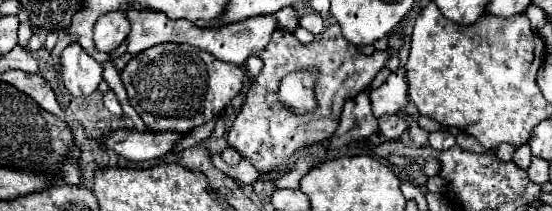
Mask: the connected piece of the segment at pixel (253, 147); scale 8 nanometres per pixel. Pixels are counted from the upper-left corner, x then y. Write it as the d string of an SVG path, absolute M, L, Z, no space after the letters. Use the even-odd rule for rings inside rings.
M329 25L325 35L309 45L299 45L293 33L277 29L269 45L259 53L265 67L261 75L255 79L255 83L251 85L245 97L245 103L241 107L241 113L237 115L233 127L229 129L229 137L227 137L229 145L237 149L243 157L251 159L261 177L275 171L279 165L287 163L287 159L295 151L315 141L329 139L337 129L339 115L343 111L345 101L349 97L355 97L359 91L365 91L373 81L373 77L377 75L377 71L387 63L391 51L399 49L401 45L403 45L403 33L391 35L389 51L375 51L373 55L365 57L349 41L345 41L339 25ZM301 69L307 69L319 75L315 83L317 107L311 113L289 115L289 109L279 101L279 95L277 95L279 81L287 73L301 71Z

